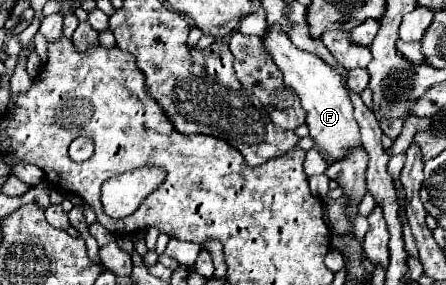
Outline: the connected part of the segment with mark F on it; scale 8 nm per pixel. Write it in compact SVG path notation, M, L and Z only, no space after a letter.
M269 27L269 33L263 37L263 45L275 59L277 67L283 71L285 85L299 95L301 105L307 111L305 125L309 127L309 135L325 155L327 163L341 161L351 149L361 147L361 133L353 117L353 103L343 85L343 75L317 55L297 49L291 41L287 41L287 35L283 35L279 27Z

